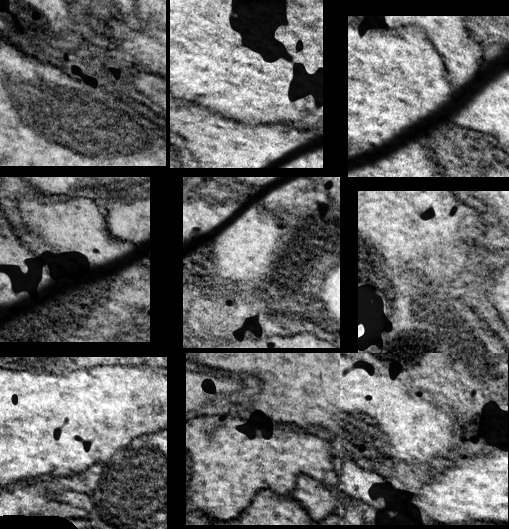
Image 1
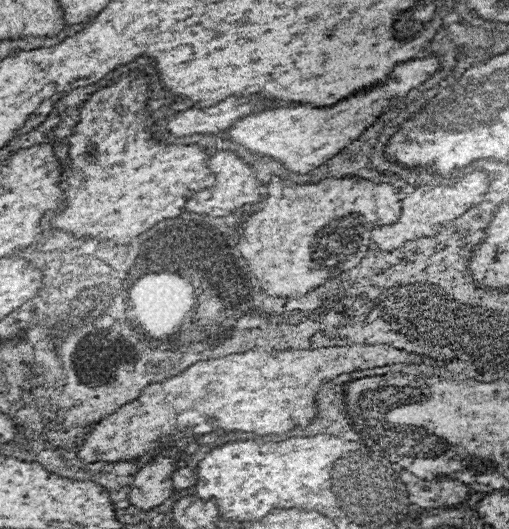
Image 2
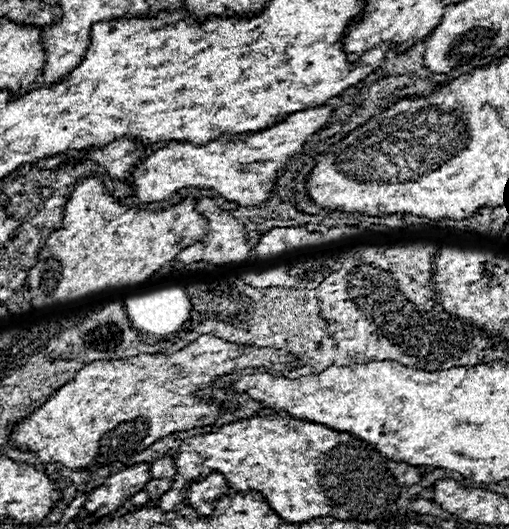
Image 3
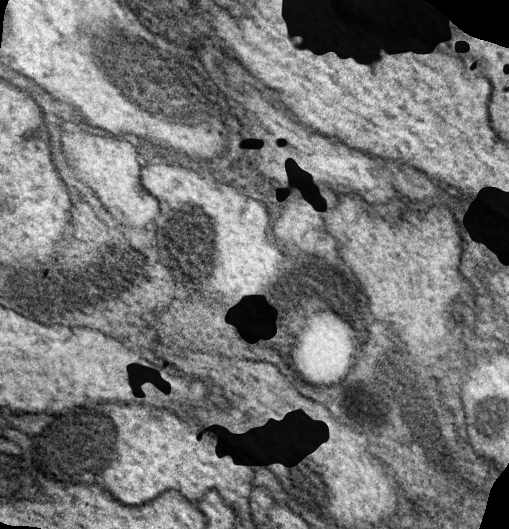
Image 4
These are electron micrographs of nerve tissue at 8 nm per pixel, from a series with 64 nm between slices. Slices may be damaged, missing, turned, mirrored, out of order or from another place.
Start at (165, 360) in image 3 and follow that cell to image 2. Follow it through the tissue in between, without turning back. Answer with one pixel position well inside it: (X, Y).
(267, 393)

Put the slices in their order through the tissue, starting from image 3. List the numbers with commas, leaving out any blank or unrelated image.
3, 4, 1, 2

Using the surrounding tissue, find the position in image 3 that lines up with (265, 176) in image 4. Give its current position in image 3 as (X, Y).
(275, 200)

